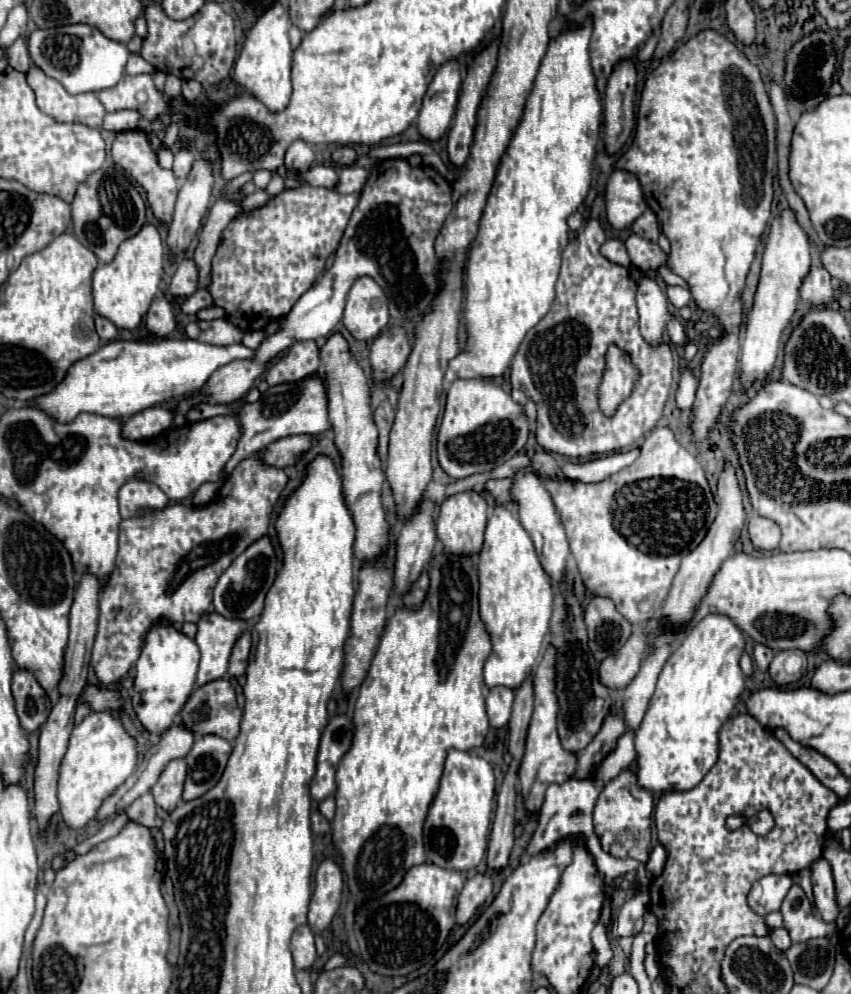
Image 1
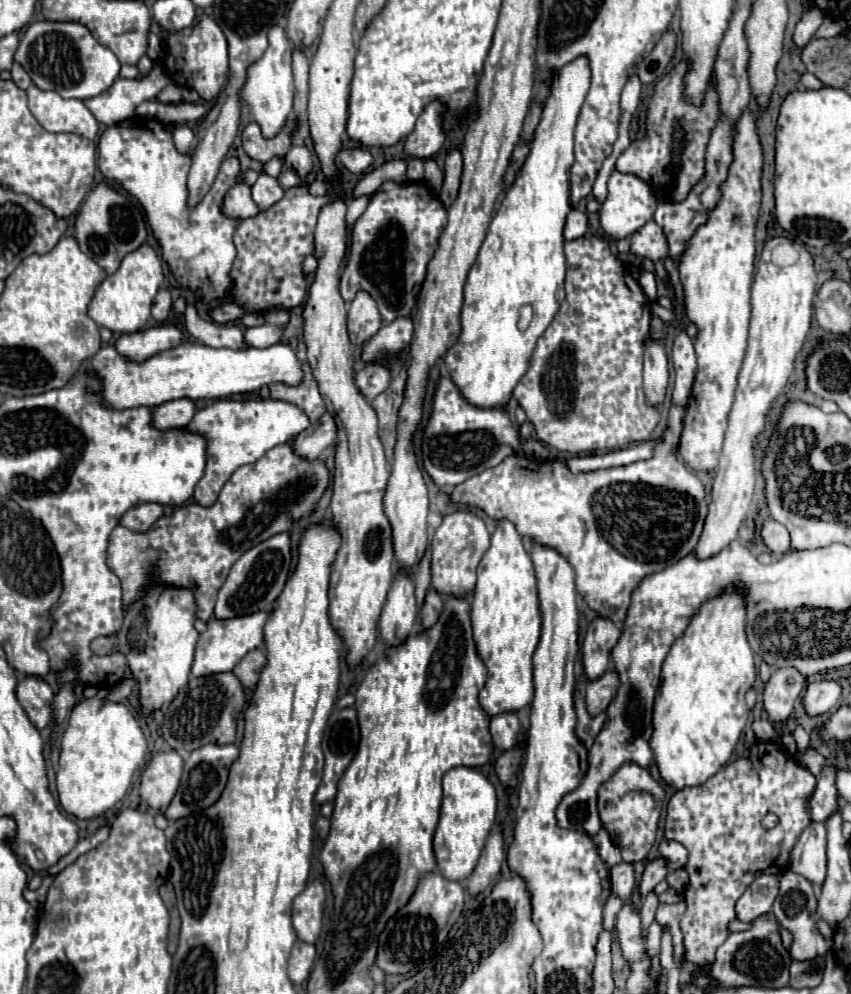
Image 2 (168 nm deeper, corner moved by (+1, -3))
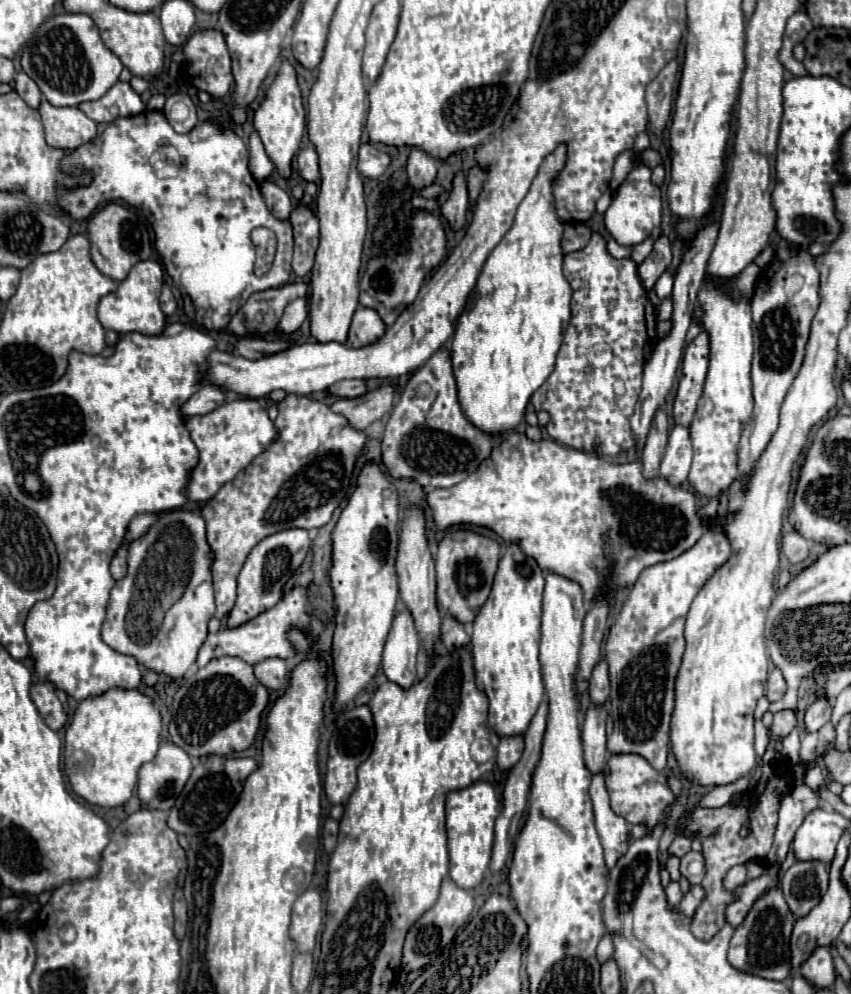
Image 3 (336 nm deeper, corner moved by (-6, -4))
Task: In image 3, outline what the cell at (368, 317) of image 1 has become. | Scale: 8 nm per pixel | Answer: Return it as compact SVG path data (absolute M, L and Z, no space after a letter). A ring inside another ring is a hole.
M358 307L352 317L348 339L344 345L346 347L366 347L368 343L376 343L376 339L380 339L384 331L386 331L386 325L374 309Z

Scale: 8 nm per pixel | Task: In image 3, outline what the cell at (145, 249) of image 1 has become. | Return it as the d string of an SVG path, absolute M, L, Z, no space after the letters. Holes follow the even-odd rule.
M140 261L132 267L128 277L118 285L118 289L98 303L98 319L104 329L116 333L142 333L142 335L160 335L166 327L166 315L160 309L160 289L162 289L162 267L156 261Z

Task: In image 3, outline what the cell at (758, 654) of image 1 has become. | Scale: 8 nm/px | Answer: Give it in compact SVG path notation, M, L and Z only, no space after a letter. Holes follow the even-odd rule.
M774 667L774 669L770 671L770 675L768 675L766 697L768 697L768 701L772 703L772 701L782 699L784 693L786 693L786 681L784 681L784 677L782 677L782 671L780 671L778 667Z

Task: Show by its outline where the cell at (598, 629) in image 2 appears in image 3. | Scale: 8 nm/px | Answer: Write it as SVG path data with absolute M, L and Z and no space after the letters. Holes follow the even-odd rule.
M600 661L590 677L590 701L600 707L608 703L610 695L610 679L608 679L608 665L606 661Z

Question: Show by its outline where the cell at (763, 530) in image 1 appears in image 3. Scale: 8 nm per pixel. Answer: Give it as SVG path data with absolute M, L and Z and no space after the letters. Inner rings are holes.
M786 533L782 537L782 553L788 557L790 563L802 563L808 557L810 543L798 533Z

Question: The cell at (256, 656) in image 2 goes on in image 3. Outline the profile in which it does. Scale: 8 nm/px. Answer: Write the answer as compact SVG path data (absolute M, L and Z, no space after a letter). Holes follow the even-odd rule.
M266 659L254 667L256 679L272 691L282 689L288 683L288 667L284 659Z

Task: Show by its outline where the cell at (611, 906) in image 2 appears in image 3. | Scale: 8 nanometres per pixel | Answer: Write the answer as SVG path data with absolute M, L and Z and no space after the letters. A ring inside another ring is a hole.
M604 935L604 937L602 937L602 941L598 943L598 949L596 949L596 957L598 957L598 961L600 961L600 963L604 963L604 961L608 961L608 959L612 957L612 953L614 953L614 947L612 947L612 939L610 939L610 935Z

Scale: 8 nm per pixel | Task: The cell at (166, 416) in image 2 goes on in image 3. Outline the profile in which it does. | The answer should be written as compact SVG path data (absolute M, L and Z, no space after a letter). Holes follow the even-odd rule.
M208 383L204 387L200 387L200 391L196 395L192 395L192 399L188 399L188 403L184 403L182 413L184 417L192 417L192 415L206 415L208 411L214 411L216 407L224 405L226 401L226 389Z

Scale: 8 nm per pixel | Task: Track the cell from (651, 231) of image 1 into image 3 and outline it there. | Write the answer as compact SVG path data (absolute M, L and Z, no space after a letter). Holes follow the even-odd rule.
M648 237L644 243L634 245L634 247L632 247L632 255L630 255L630 259L632 259L636 265L640 265L640 263L650 255L652 245L654 245L654 239L652 239L652 237Z

